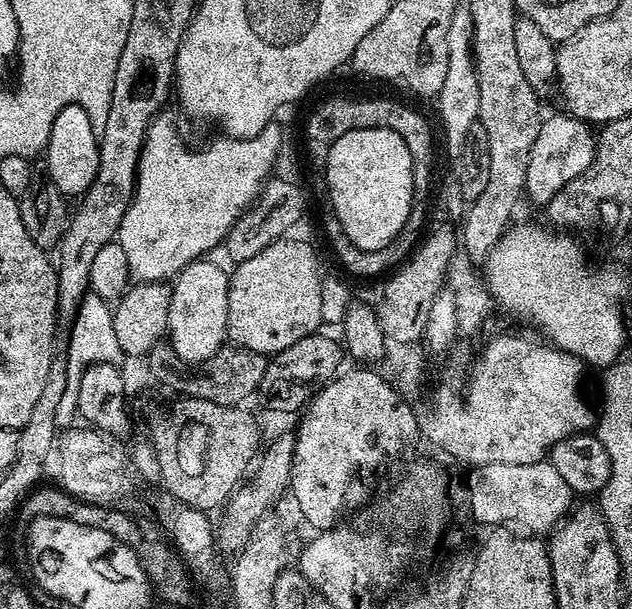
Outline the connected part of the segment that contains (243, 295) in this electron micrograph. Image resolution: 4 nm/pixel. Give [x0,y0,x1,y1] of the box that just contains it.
[226,237,323,357]

